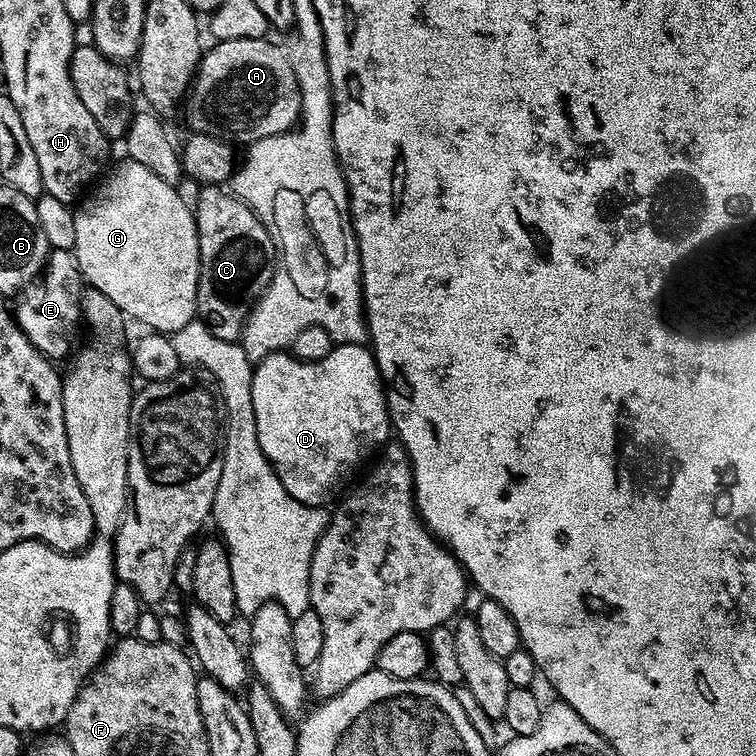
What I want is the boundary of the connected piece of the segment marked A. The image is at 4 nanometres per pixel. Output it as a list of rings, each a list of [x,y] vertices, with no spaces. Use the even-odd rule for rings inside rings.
[[[238,38],[213,43],[212,49],[200,57],[196,76],[182,104],[182,113],[188,119],[192,132],[205,132],[220,140],[235,141],[247,146],[262,138],[270,138],[279,132],[288,132],[296,127],[300,119],[300,91],[298,78],[294,78],[294,66],[283,47],[271,44],[271,39],[255,40]]]

